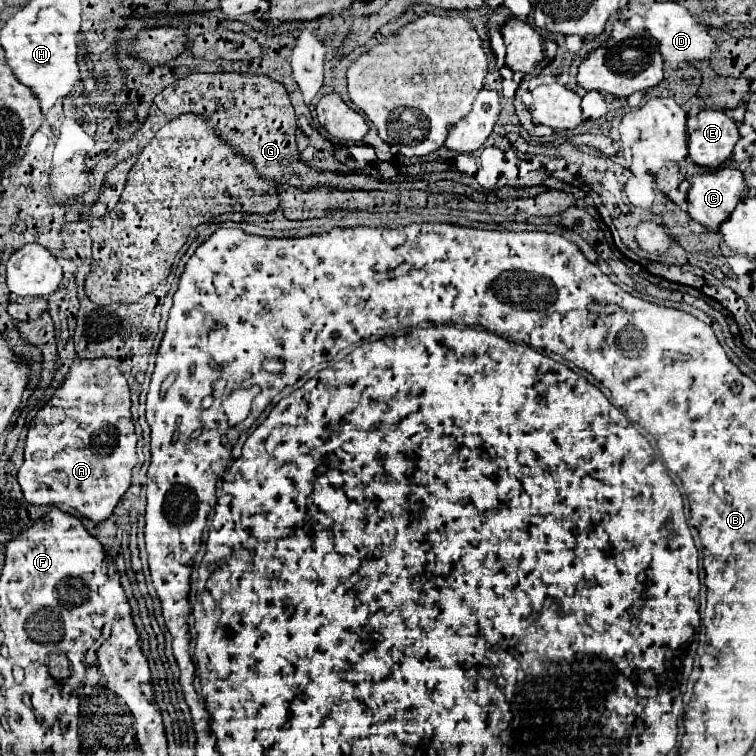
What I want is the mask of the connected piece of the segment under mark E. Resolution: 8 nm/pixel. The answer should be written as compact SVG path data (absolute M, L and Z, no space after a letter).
M700 110L688 118L688 156L694 164L718 168L740 140L738 126L722 110Z

